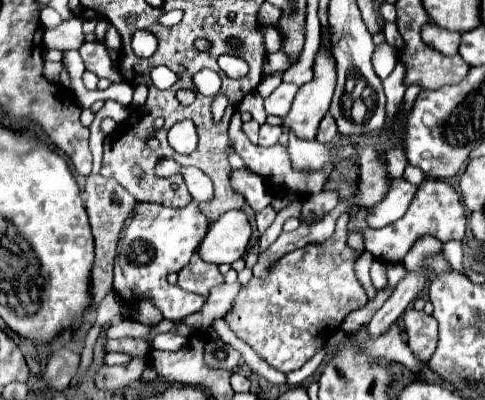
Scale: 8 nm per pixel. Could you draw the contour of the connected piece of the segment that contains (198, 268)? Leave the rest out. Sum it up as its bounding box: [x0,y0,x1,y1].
[179,251,223,301]

